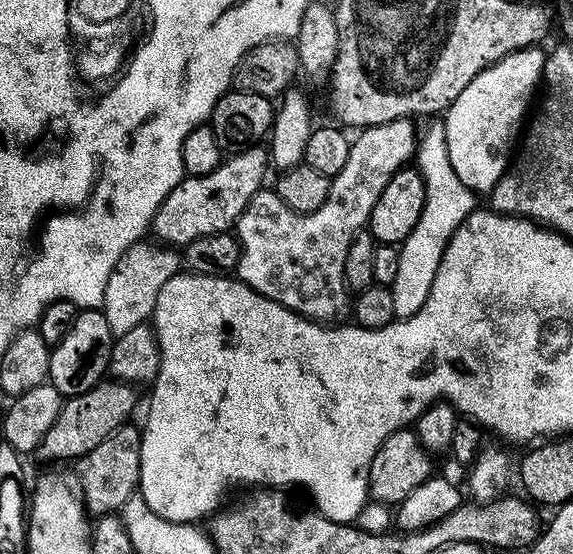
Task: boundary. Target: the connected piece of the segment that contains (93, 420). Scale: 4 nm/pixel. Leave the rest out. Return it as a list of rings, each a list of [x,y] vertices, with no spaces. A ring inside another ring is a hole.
[[[103,380],[95,388],[83,392],[79,396],[65,398],[59,408],[59,416],[55,416],[55,424],[51,424],[47,436],[43,436],[43,440],[37,445],[35,458],[38,458],[41,462],[70,461],[69,463],[72,463],[78,458],[87,456],[87,452],[91,452],[91,448],[103,444],[103,440],[107,440],[107,436],[111,436],[111,432],[115,432],[119,427],[126,425],[130,421],[129,413],[137,406],[137,394],[133,390],[136,389],[130,383]]]

